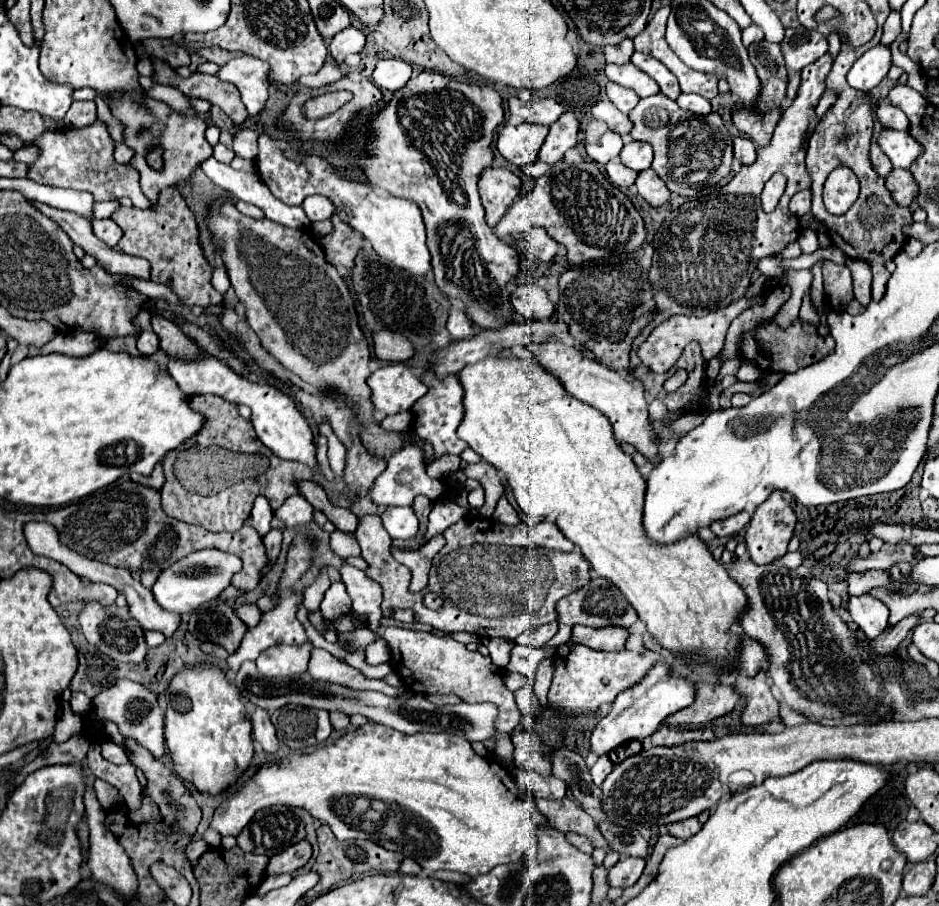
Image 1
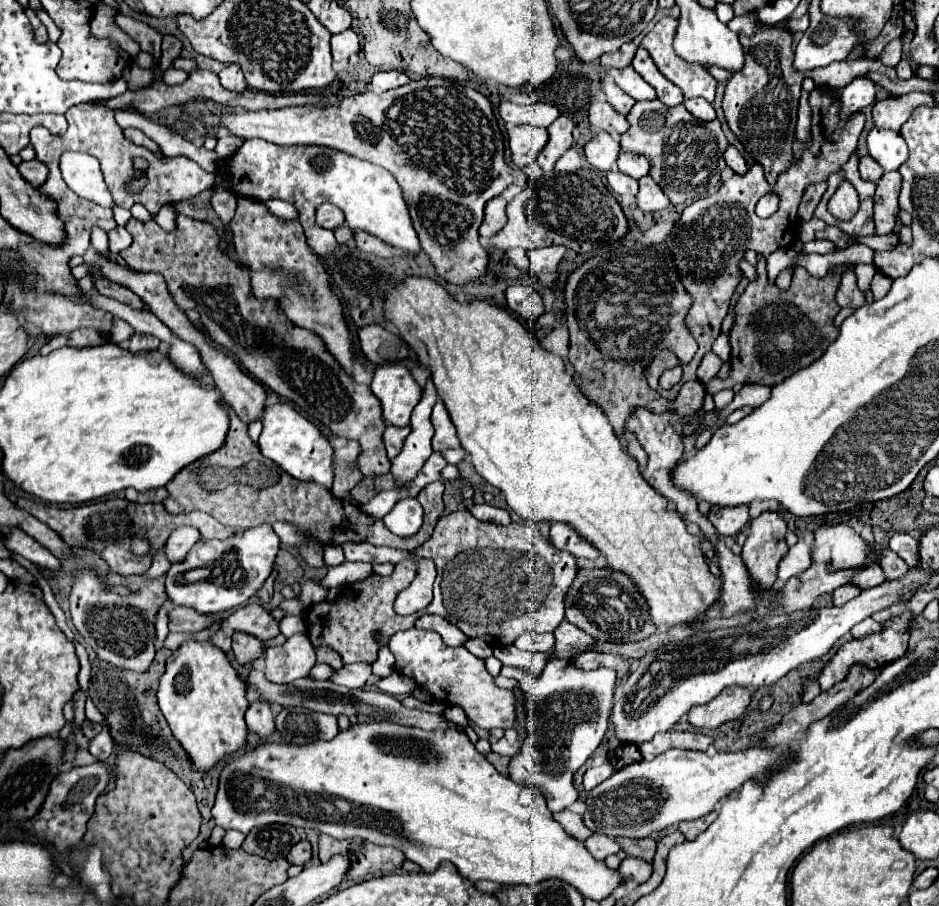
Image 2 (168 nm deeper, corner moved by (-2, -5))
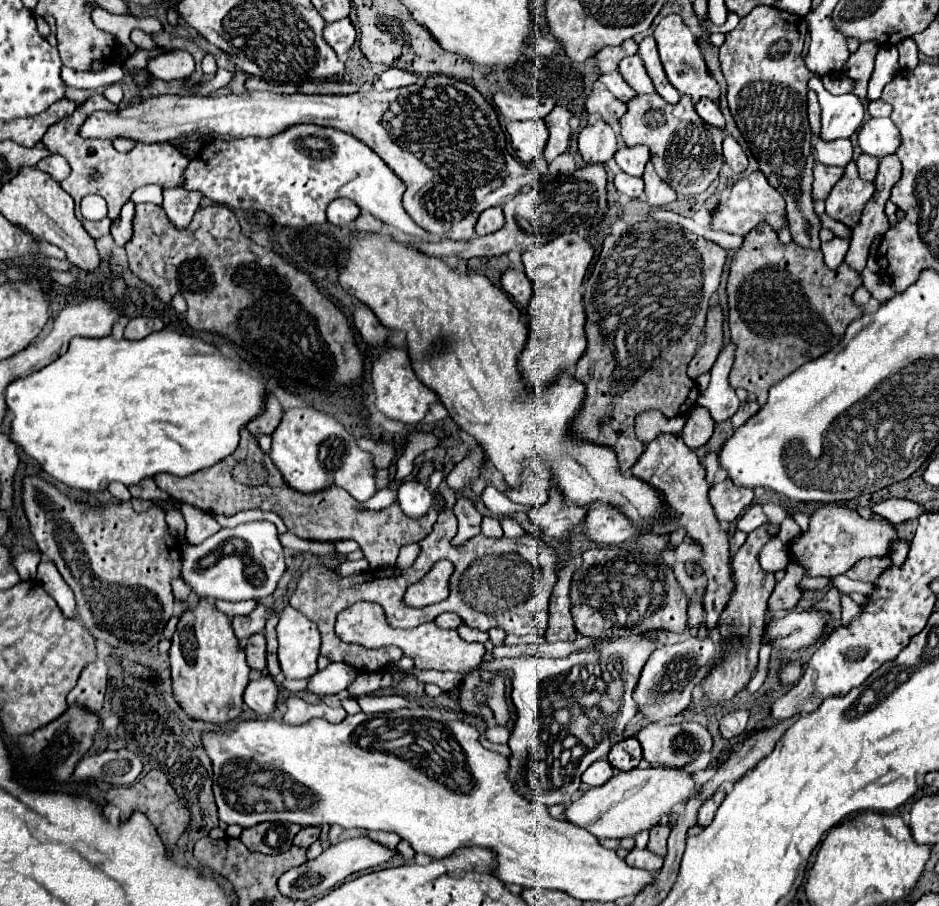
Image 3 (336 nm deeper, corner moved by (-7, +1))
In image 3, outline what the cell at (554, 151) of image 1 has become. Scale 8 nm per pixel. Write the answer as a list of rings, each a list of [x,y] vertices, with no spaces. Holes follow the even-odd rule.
[[[556,106],[546,118],[546,126],[548,126],[548,142],[546,142],[546,148],[544,148],[544,158],[546,162],[552,162],[556,156],[560,156],[566,146],[568,146],[568,140],[570,140],[570,124],[568,120],[572,118],[572,114],[562,108],[562,106]]]

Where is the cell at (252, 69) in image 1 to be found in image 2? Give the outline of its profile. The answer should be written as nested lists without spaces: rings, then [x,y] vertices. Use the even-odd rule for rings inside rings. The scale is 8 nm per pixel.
[[[229,64],[229,66],[225,66],[225,68],[219,72],[219,80],[221,80],[221,86],[227,88],[227,90],[231,90],[231,92],[245,92],[245,90],[249,88],[239,64]]]

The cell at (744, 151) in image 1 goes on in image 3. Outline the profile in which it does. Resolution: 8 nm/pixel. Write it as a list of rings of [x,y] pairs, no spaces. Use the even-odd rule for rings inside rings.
[[[724,136],[722,148],[724,148],[724,162],[734,170],[734,174],[744,172],[748,166],[748,158],[744,150],[740,148],[740,144],[732,136]]]

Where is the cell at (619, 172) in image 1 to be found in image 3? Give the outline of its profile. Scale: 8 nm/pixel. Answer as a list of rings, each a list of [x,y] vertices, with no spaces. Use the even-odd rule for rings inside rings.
[[[624,172],[616,174],[614,186],[616,186],[618,192],[626,194],[628,198],[638,198],[644,192],[644,180],[642,178],[634,178],[630,174],[624,174]]]

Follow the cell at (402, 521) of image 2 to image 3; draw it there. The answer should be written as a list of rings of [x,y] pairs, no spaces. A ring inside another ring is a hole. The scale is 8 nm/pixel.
[[[406,480],[398,488],[398,504],[410,518],[424,516],[426,510],[430,510],[432,506],[432,496],[428,492],[428,486],[424,486],[418,480]]]

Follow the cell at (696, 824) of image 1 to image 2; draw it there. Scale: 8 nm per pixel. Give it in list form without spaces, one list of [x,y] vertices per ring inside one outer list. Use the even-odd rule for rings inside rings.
[[[699,818],[699,820],[689,820],[689,822],[681,822],[679,830],[683,832],[685,840],[695,840],[703,830],[707,828],[707,824]]]

